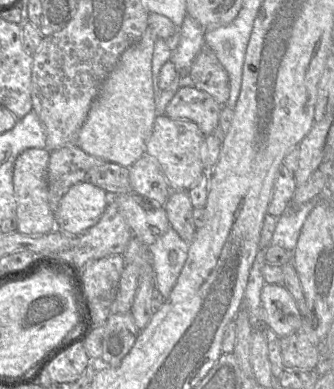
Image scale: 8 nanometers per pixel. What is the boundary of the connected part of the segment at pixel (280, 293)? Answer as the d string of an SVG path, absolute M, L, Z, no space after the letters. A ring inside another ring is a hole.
M264 284L260 300L266 312L265 325L278 337L291 334L303 323L304 318L296 301L284 285Z

